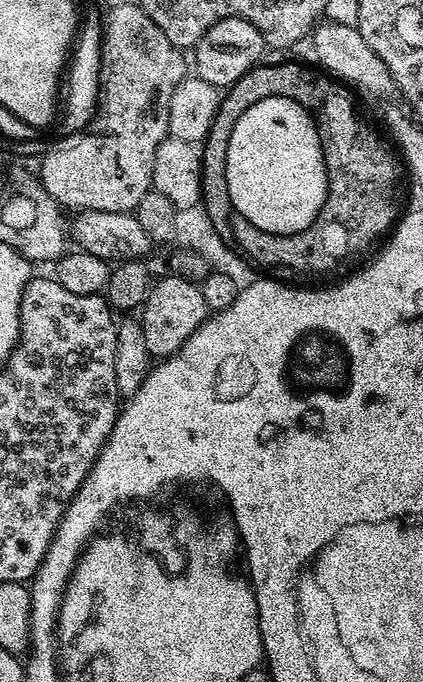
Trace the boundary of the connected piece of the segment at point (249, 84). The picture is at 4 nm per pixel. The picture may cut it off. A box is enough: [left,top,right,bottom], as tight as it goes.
[200,62,323,178]

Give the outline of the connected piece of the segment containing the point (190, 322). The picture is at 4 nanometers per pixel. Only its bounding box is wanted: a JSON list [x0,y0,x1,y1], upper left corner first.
[138,274,210,358]

